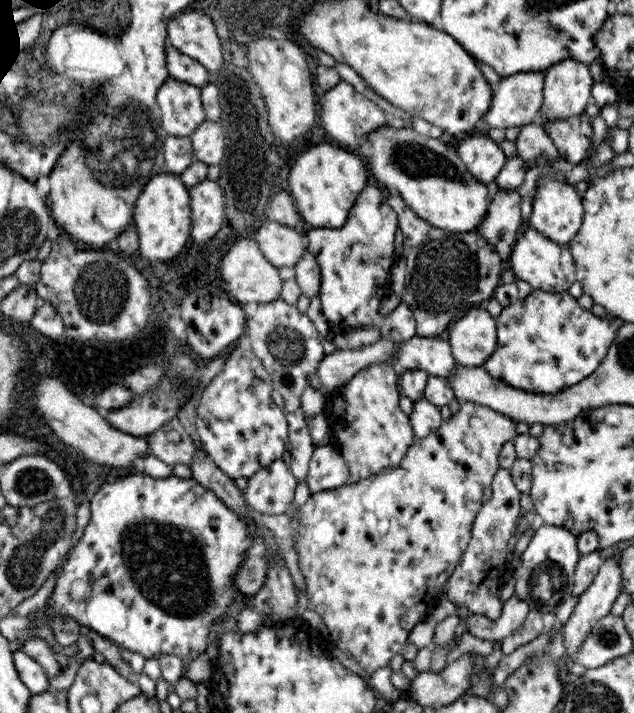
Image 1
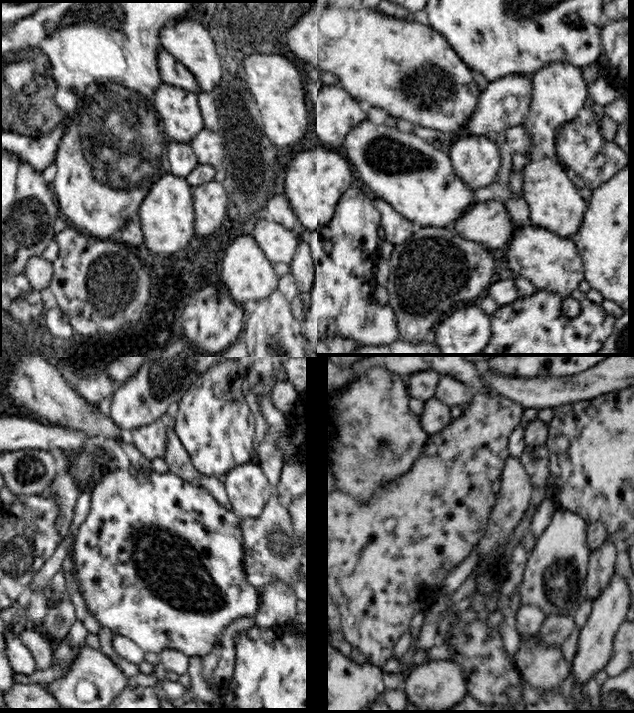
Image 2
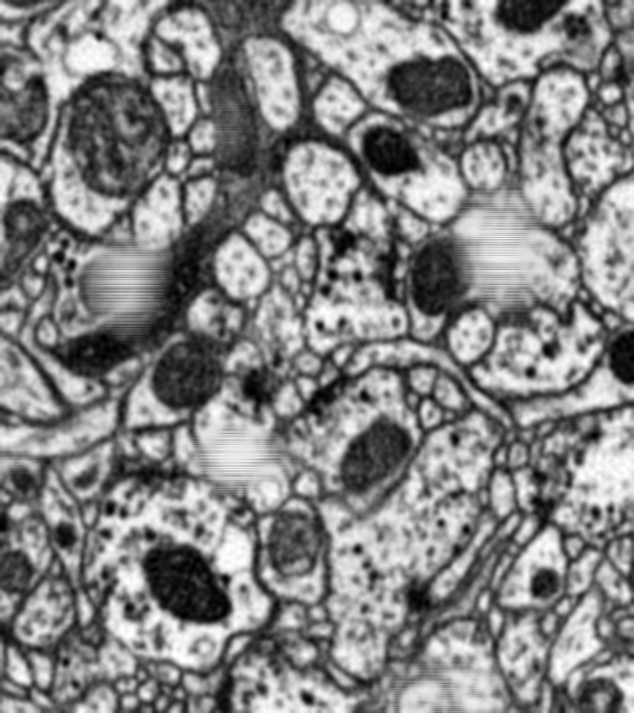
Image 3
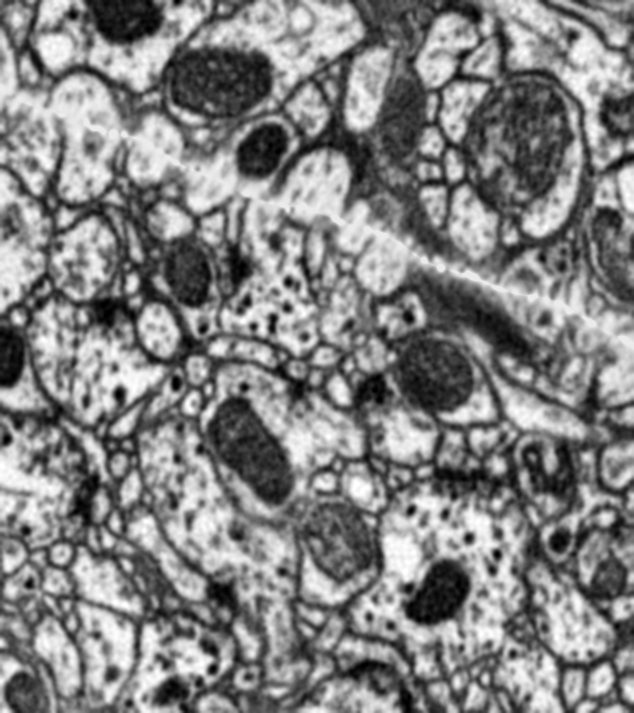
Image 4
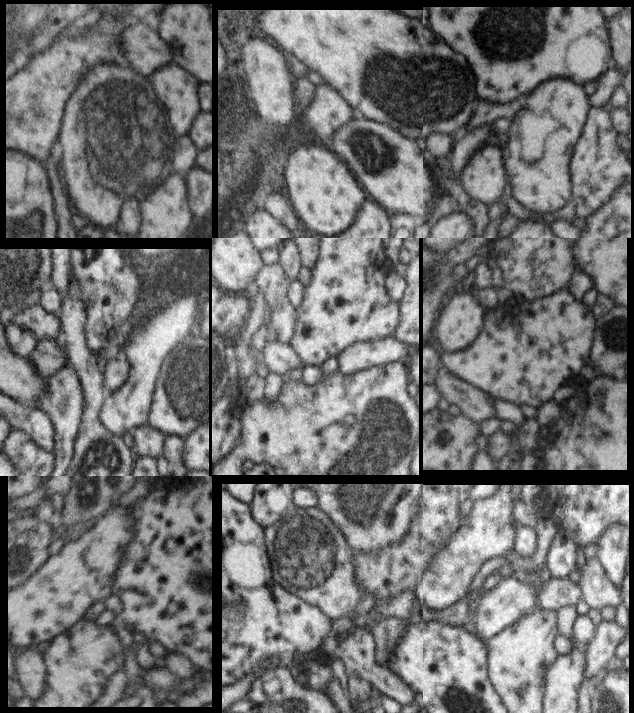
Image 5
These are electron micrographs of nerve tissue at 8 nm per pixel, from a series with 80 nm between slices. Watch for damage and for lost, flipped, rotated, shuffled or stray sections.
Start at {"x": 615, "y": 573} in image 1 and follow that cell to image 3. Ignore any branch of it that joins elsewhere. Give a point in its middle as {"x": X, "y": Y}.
{"x": 577, "y": 642}

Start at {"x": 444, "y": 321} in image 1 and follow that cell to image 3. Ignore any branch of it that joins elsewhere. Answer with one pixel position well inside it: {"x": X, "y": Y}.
{"x": 442, "y": 273}

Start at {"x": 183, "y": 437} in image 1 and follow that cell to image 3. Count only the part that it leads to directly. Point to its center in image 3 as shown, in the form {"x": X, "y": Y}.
{"x": 154, "y": 445}

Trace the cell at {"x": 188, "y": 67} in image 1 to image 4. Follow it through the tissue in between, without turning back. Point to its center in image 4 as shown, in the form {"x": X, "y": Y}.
{"x": 486, "y": 61}

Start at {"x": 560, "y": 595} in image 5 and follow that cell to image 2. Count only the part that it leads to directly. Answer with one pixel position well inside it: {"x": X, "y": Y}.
{"x": 600, "y": 568}

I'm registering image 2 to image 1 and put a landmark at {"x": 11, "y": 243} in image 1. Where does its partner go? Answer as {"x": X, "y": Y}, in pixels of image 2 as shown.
{"x": 18, "y": 237}

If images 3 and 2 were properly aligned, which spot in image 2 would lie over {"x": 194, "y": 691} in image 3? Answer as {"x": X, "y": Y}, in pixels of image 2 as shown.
{"x": 200, "y": 682}

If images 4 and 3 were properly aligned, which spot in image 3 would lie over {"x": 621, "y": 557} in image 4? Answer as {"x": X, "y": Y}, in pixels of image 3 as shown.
{"x": 0, "y": 552}

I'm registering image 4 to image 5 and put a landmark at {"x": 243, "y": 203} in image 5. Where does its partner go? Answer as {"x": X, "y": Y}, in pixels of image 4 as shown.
{"x": 394, "y": 207}

